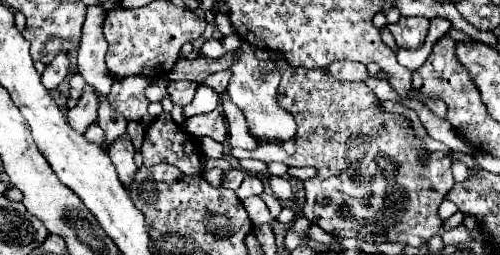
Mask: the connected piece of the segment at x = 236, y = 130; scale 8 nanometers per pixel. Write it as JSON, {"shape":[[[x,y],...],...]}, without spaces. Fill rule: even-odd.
{"shape":[[[223,93],[223,105],[221,107],[223,107],[223,113],[225,113],[227,121],[229,121],[229,143],[231,143],[231,147],[235,147],[235,141],[239,141],[241,149],[247,149],[247,151],[257,149],[259,143],[249,135],[243,113],[231,103],[227,93]]]}

